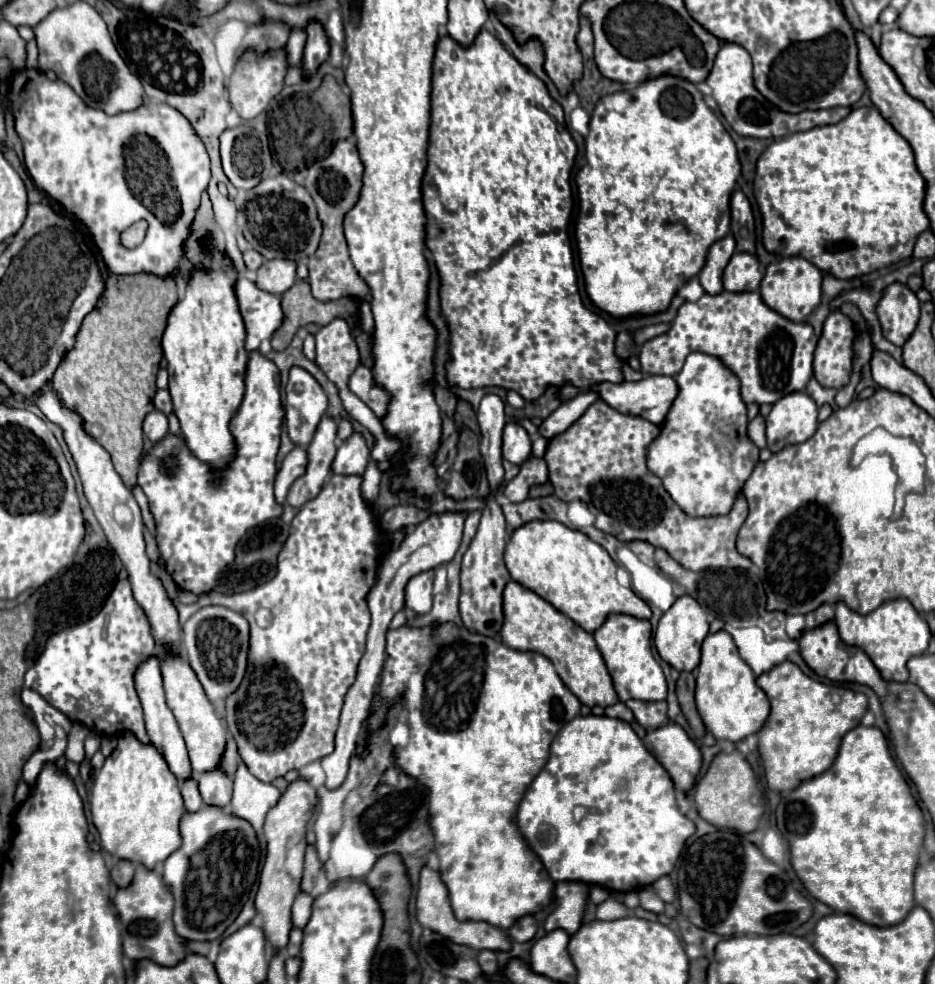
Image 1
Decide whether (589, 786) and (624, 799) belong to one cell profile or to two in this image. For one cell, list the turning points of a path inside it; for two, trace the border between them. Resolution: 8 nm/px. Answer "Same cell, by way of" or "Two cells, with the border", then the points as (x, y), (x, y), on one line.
Same cell, by way of (622, 791)

